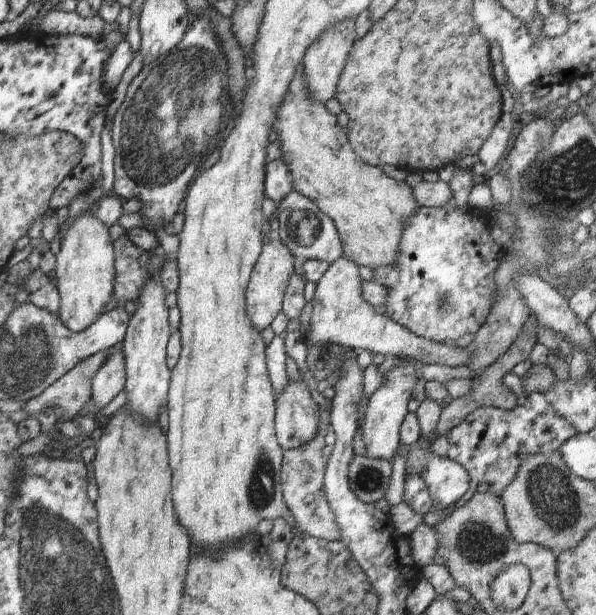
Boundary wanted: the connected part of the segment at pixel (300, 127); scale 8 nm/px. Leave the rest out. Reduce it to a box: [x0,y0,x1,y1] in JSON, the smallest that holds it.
[272,65,418,269]

